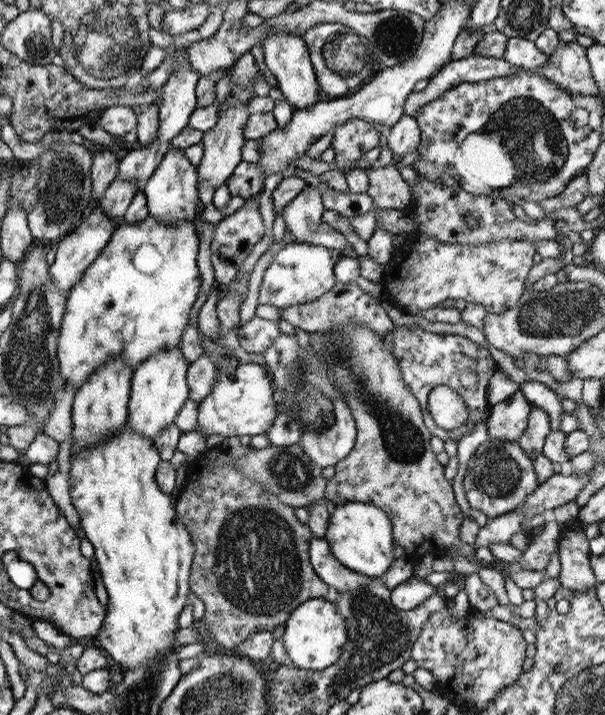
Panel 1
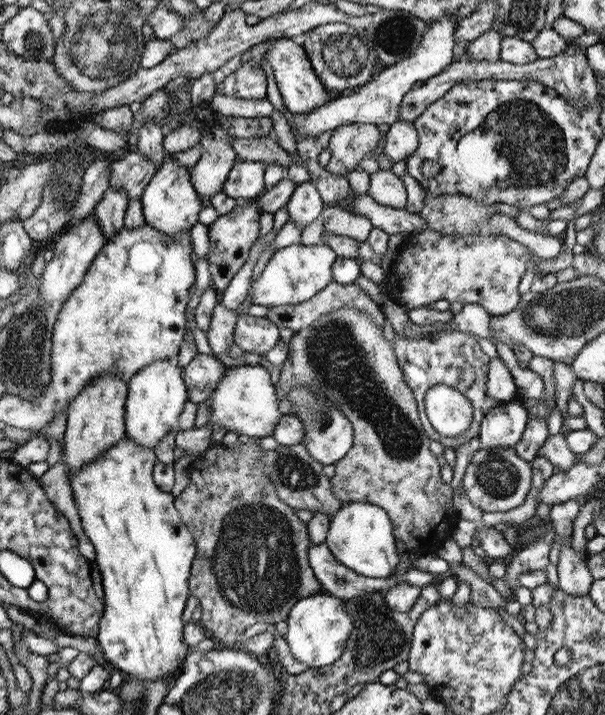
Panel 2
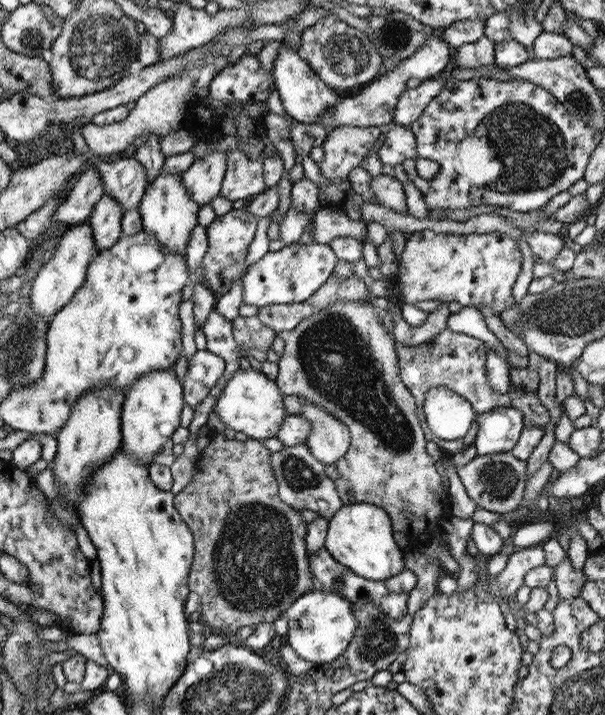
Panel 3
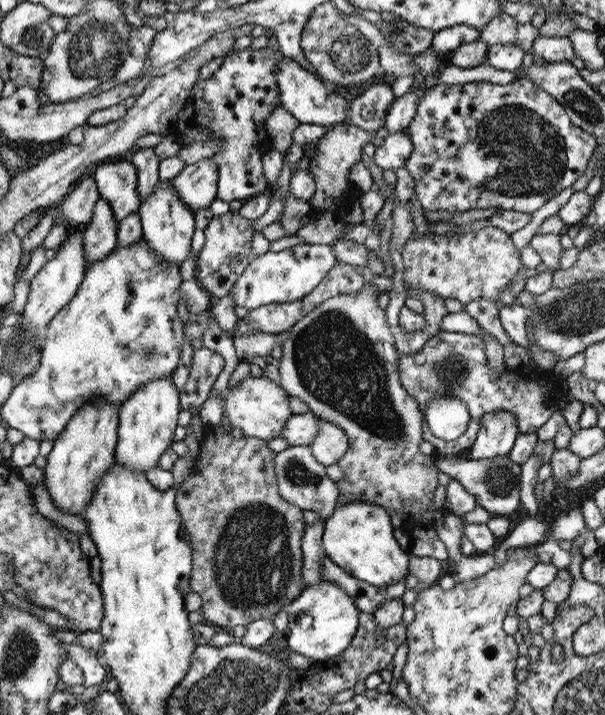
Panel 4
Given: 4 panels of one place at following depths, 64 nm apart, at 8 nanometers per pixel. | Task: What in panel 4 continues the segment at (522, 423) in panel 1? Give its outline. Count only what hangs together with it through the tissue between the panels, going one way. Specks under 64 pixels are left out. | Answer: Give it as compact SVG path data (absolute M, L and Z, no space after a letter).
M507 410L491 412L481 418L481 426L475 442L469 448L469 460L485 460L485 458L503 458L511 452L517 438L515 416Z

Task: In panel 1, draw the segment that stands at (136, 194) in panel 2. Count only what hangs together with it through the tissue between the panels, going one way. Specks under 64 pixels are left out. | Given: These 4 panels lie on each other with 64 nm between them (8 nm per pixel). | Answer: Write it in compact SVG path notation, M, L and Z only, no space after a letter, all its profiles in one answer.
M177 46L171 48L169 54L165 58L177 60L177 68L173 74L169 74L169 78L165 80L165 84L159 88L159 96L161 96L161 104L159 104L159 136L153 144L141 146L139 150L133 150L129 154L125 154L117 166L117 180L127 180L127 182L135 182L137 184L137 192L143 192L143 186L147 184L149 176L153 174L153 170L159 166L163 154L167 150L171 150L171 138L175 134L179 134L187 122L189 122L189 114L197 108L197 94L195 94L195 86L199 82L199 72L195 72L189 62L187 62L187 48L189 46Z

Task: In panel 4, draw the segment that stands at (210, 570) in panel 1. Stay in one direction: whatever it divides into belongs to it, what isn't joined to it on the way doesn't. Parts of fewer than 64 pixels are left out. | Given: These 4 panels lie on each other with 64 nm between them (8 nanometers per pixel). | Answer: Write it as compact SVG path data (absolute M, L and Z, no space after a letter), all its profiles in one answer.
M205 426L203 444L193 464L195 480L183 482L175 494L175 508L183 518L193 548L189 588L201 598L201 620L217 630L231 632L235 626L247 626L259 618L273 620L281 608L289 606L307 588L301 580L303 510L279 496L273 458L275 454L267 448L267 440L233 438L223 426Z

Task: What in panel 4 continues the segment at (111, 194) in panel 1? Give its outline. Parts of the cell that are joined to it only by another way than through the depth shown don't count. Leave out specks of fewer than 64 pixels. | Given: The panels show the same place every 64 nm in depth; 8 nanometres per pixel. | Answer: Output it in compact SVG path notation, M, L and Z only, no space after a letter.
M97 200L93 206L93 216L89 220L89 226L83 228L83 258L85 258L85 270L91 264L97 264L109 256L117 246L117 228L119 224L113 220L109 204L103 200Z

